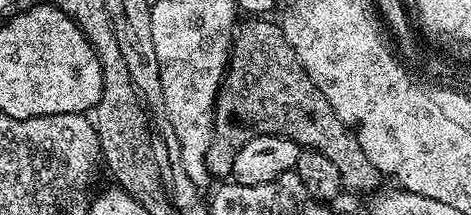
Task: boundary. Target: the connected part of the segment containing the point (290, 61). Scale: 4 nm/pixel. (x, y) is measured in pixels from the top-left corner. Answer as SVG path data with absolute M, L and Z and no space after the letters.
M247 17L235 28L235 34L231 41L231 60L227 62L227 70L223 72L223 84L219 86L219 96L215 98L215 120L213 121L213 137L209 141L209 153L207 154L207 168L213 177L230 176L233 169L233 161L237 153L243 148L245 135L242 131L257 135L284 135L298 143L300 148L310 149L317 153L325 153L329 161L333 161L337 173L341 173L341 181L344 188L350 191L367 191L374 193L380 190L381 176L377 165L365 157L365 149L355 137L354 131L346 127L333 113L333 105L325 101L325 93L313 85L309 73L301 65L297 53L285 41L283 28L278 22L270 23L267 17Z

